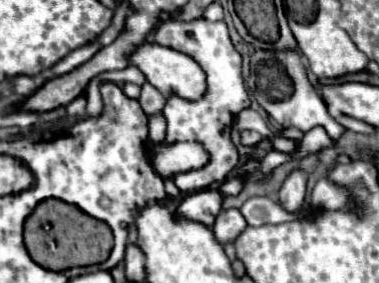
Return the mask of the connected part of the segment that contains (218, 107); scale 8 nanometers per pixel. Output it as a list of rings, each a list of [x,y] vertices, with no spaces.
[[[168,19],[156,27],[154,37],[156,37],[158,45],[172,47],[180,53],[190,55],[196,63],[200,63],[200,67],[208,75],[208,93],[202,99],[186,101],[180,97],[170,97],[162,111],[168,121],[168,131],[166,131],[168,143],[174,143],[178,139],[200,141],[200,143],[204,143],[204,147],[210,153],[210,161],[202,169],[178,173],[174,177],[174,183],[182,193],[196,193],[196,191],[208,187],[210,183],[224,181],[228,177],[228,173],[232,173],[238,167],[240,155],[230,139],[230,131],[232,131],[234,117],[242,109],[250,107],[248,91],[246,91],[244,79],[242,79],[242,57],[234,49],[224,21],[212,23],[208,19],[196,19],[190,23],[178,23],[178,21]]]

